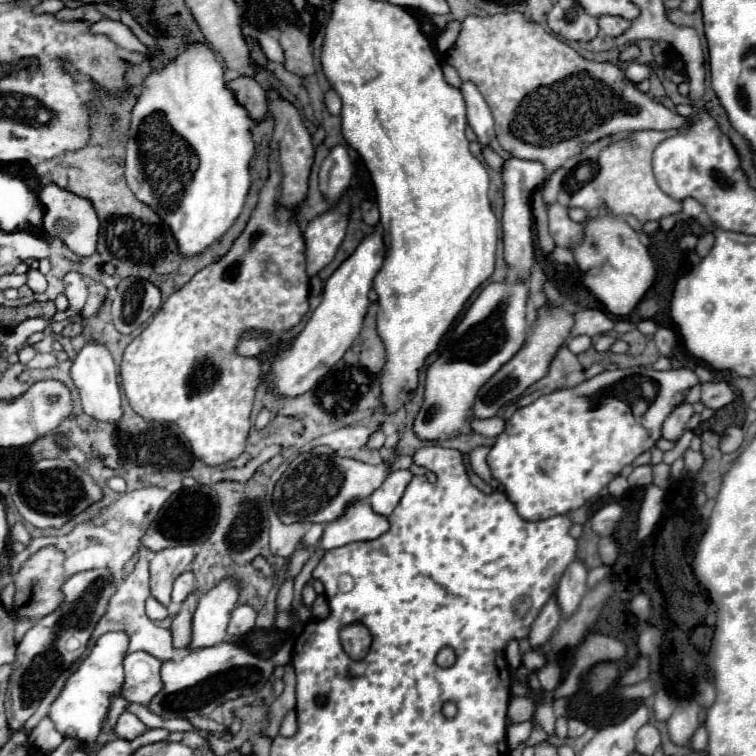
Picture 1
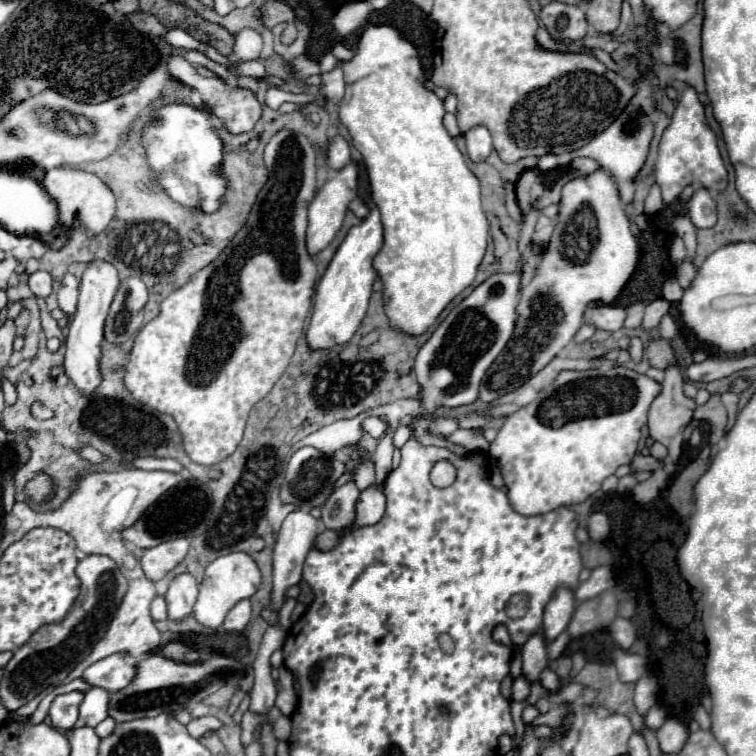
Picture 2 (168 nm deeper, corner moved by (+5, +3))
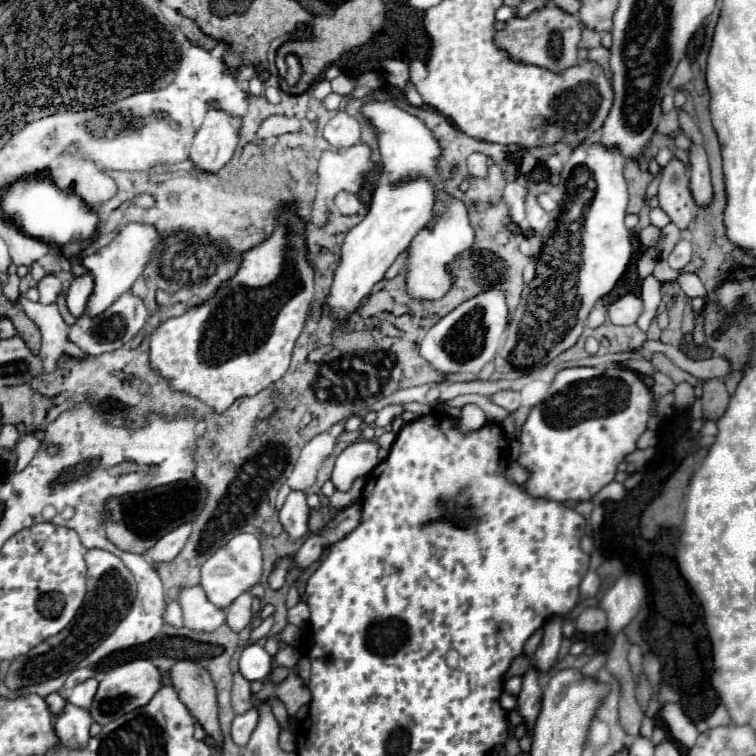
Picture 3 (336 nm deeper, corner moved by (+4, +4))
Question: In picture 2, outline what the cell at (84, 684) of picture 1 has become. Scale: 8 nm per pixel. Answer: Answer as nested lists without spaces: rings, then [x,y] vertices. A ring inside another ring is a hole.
[[[68,692],[56,696],[48,712],[52,726],[60,730],[70,730],[70,726],[74,726],[78,720],[78,702],[82,702],[82,692]]]

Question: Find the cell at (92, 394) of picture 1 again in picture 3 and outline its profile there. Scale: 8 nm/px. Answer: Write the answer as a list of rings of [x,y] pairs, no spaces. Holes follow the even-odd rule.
[[[131,223],[125,229],[121,229],[121,233],[107,247],[103,247],[97,253],[87,255],[83,259],[85,269],[93,277],[93,291],[91,291],[91,297],[89,297],[87,307],[85,307],[85,315],[87,317],[97,317],[111,303],[115,303],[125,291],[131,289],[135,279],[143,273],[147,261],[151,257],[155,257],[155,249],[157,249],[159,241],[161,239],[159,239],[159,232],[155,231],[155,227]]]

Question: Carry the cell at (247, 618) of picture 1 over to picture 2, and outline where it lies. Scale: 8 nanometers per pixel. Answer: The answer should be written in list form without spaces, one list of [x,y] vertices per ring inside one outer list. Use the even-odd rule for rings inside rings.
[[[242,600],[228,612],[222,628],[226,632],[242,632],[246,628],[246,624],[250,622],[250,614],[252,614],[250,600]]]

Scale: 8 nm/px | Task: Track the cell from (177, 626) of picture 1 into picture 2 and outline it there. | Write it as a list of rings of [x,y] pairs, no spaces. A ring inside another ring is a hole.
[[[168,642],[164,648],[162,648],[164,656],[174,660],[174,662],[186,662],[186,664],[194,664],[194,662],[200,662],[200,656],[198,652],[190,650],[188,646],[180,644],[180,642]]]

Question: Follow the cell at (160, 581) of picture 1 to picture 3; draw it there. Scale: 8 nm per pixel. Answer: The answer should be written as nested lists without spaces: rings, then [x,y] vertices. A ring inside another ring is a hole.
[[[191,523],[179,525],[179,527],[173,529],[171,533],[163,535],[163,537],[157,541],[157,545],[147,551],[147,557],[149,557],[153,563],[173,561],[173,559],[183,551],[183,545],[187,543],[187,537],[189,537],[189,535],[191,535]]]

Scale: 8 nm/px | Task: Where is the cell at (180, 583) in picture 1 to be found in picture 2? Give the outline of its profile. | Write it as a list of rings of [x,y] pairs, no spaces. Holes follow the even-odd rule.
[[[180,574],[172,580],[168,592],[166,592],[166,602],[168,602],[168,616],[170,620],[182,622],[192,614],[192,608],[198,598],[198,582],[190,574]]]

